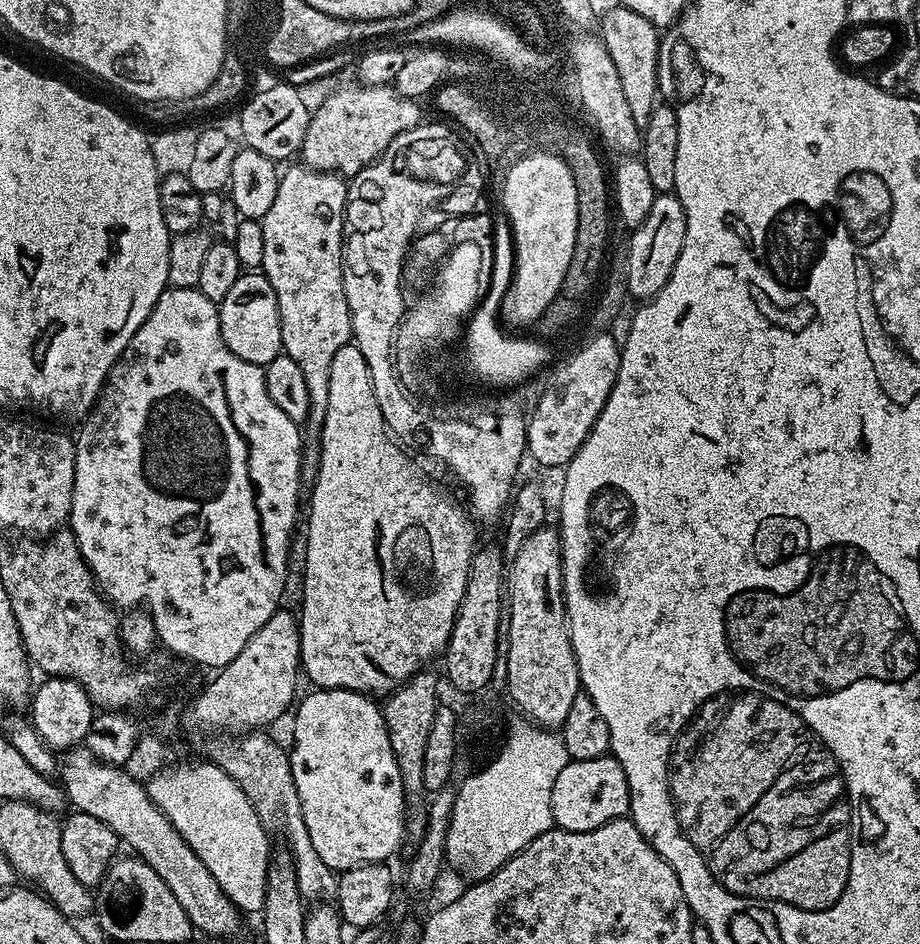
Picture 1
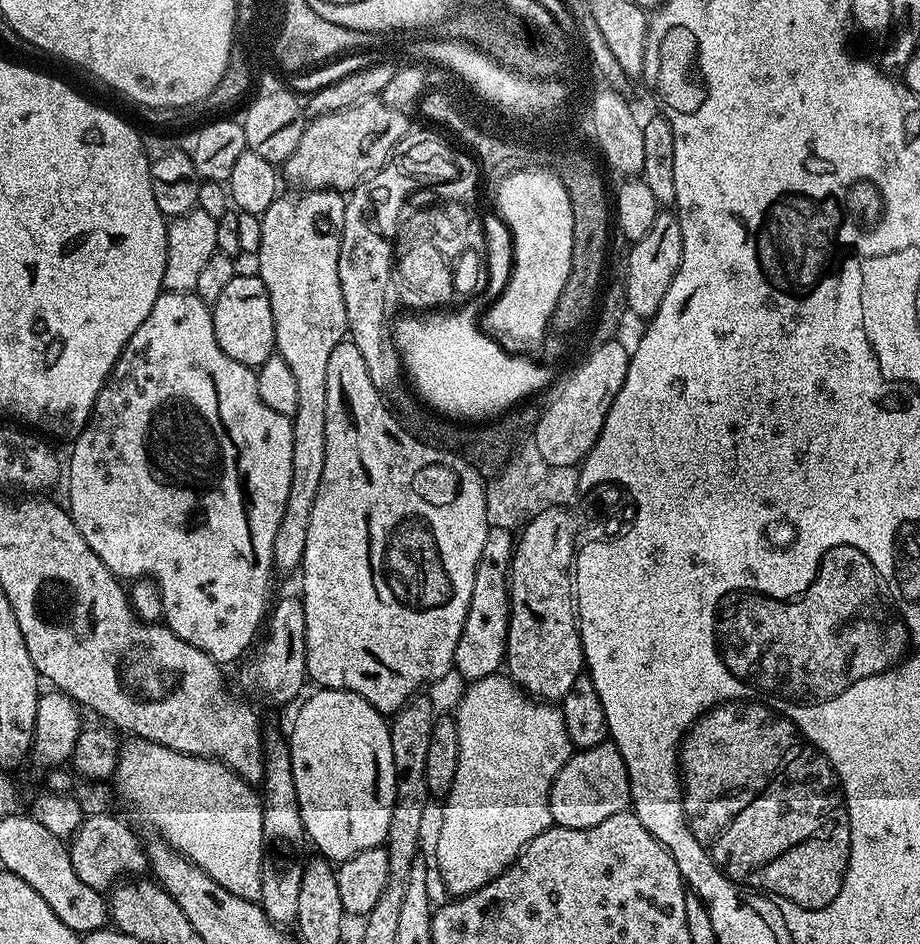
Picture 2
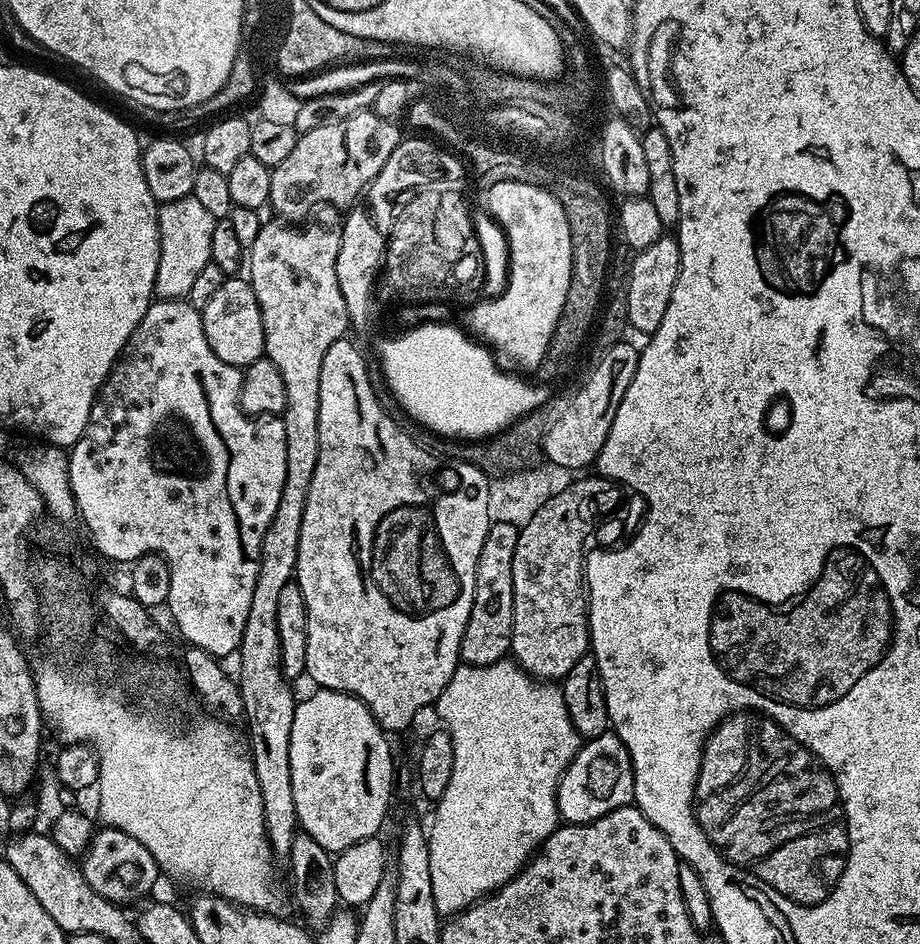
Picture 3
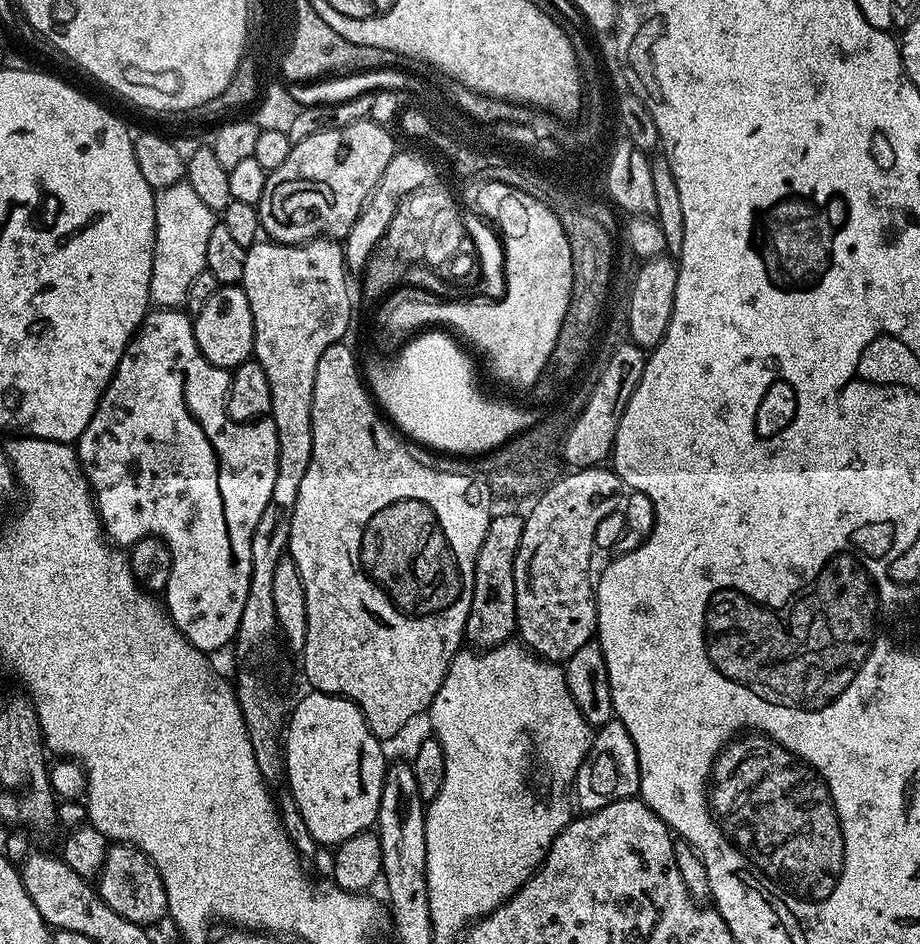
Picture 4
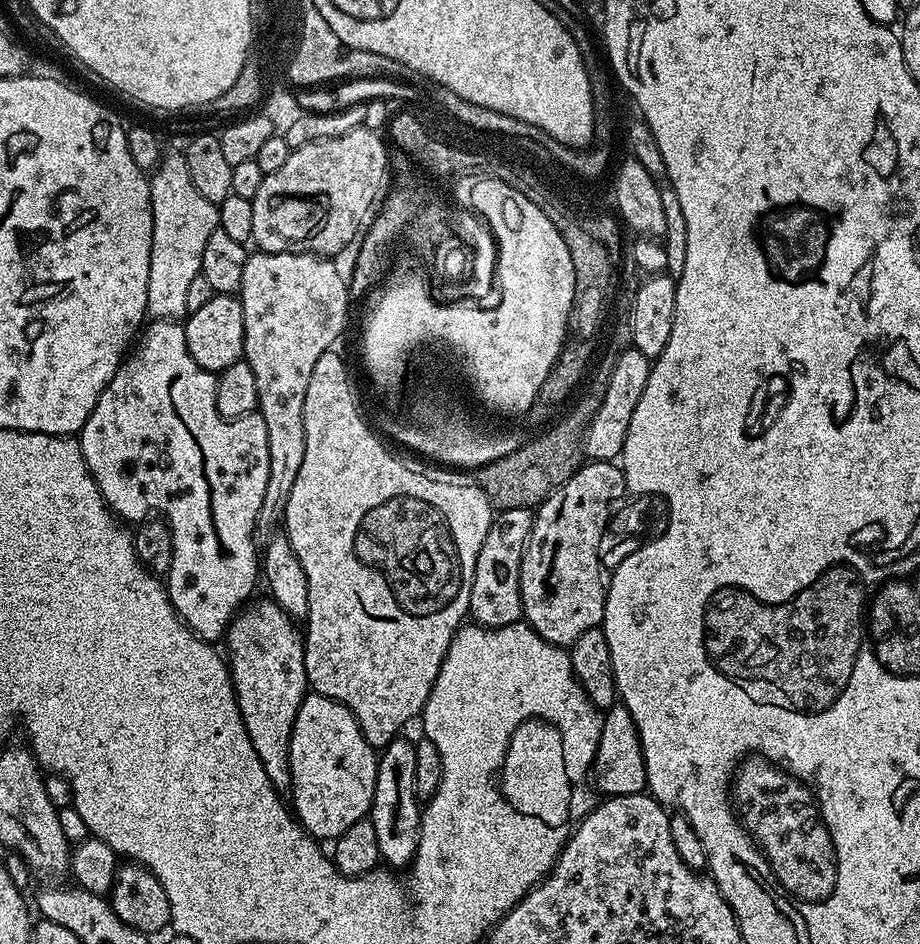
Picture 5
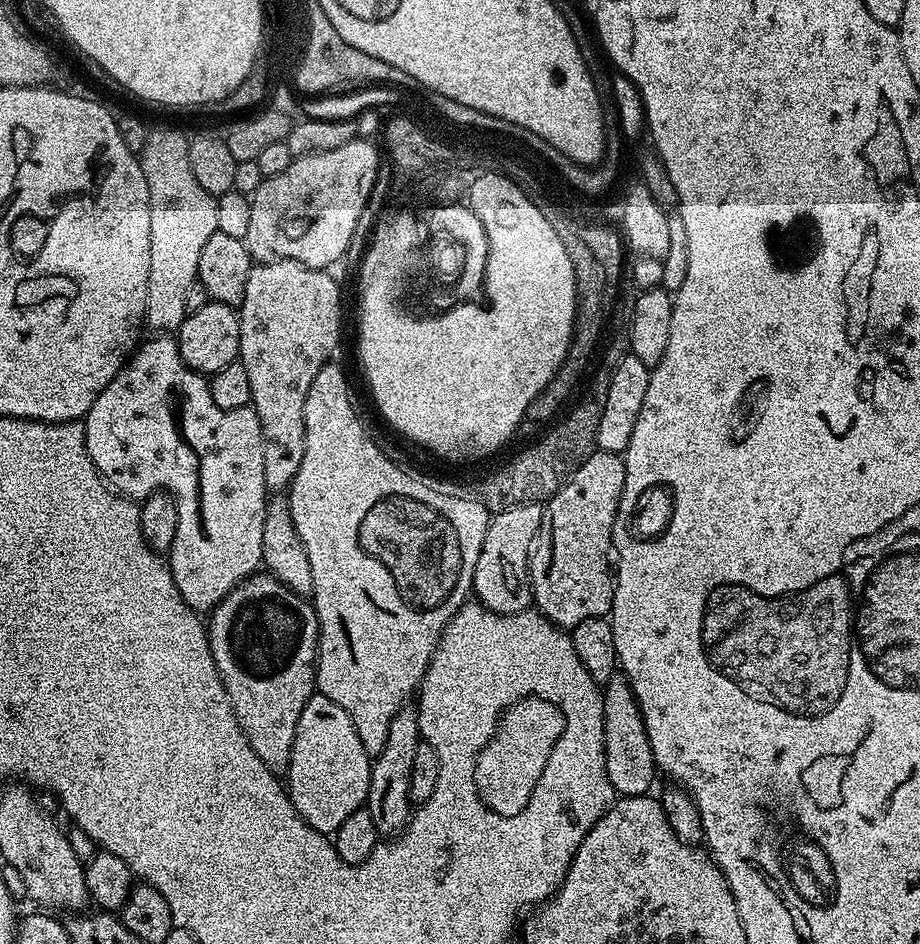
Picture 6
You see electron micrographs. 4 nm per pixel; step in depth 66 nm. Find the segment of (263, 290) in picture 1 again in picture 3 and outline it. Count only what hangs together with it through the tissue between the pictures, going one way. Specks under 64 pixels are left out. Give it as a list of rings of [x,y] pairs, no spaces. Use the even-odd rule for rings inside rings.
[[[244,278],[238,279],[225,279],[223,286],[210,297],[210,302],[206,302],[200,317],[210,350],[214,350],[222,362],[243,370],[250,366],[250,362],[258,362],[258,358],[264,355],[264,327],[262,310],[251,283]]]

